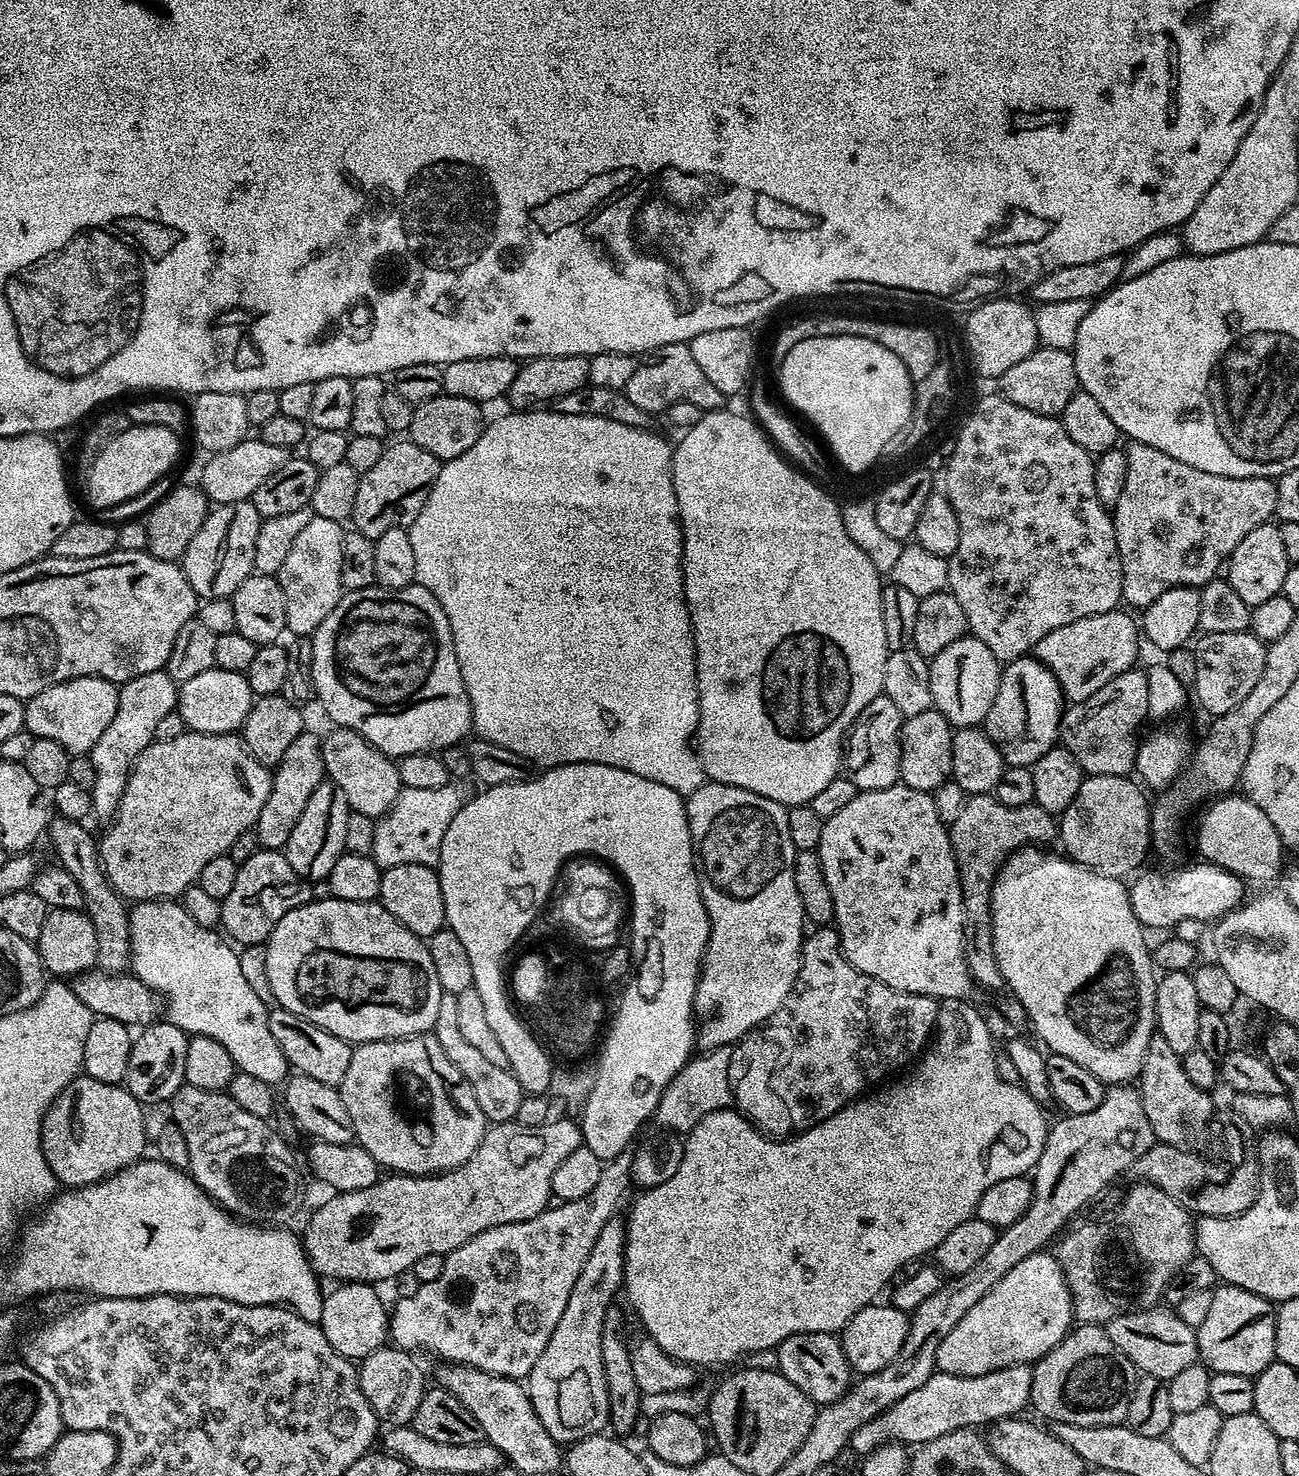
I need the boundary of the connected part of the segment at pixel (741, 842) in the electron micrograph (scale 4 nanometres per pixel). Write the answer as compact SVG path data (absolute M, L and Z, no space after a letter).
M705 782L698 786L698 790L687 793L686 807L688 809L688 825L692 839L692 855L696 861L696 873L700 883L702 903L706 906L706 914L710 922L708 945L704 951L704 958L700 966L700 980L696 984L696 1002L694 1012L697 1017L705 1016L704 1024L698 1028L698 1044L701 1049L711 1050L735 1045L742 1036L760 1027L764 1021L770 1019L782 1006L786 994L794 986L800 969L800 947L804 945L806 935L806 921L802 910L802 898L798 898L798 886L794 886L794 858L796 847L790 842L790 822L788 821L788 808L783 804L774 802L770 798L762 798L762 794L754 794L750 790L742 790L738 786Z

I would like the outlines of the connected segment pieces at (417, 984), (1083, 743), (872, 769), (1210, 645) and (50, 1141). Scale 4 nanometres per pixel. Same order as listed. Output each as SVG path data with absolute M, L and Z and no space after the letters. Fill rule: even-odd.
M312 900L290 910L266 941L266 973L275 1003L355 1046L431 1033L444 993L428 945L378 902Z
M1134 666L1130 670L1118 674L1118 678L1110 678L1110 682L1106 682L1106 686L1102 686L1102 690L1094 690L1094 694L1090 694L1090 698L1077 704L1069 703L1065 707L1064 714L1060 718L1058 740L1063 748L1070 750L1070 754L1074 754L1078 766L1088 776L1131 777L1133 775L1138 741L1142 736L1140 727L1143 726L1144 720L1149 719L1147 681L1147 671L1139 672L1139 667Z
M883 694L876 696L848 730L842 768L848 780L862 792L882 790L900 779L900 725L902 717L898 706Z
M1251 631L1238 634L1204 634L1194 644L1198 674L1194 685L1194 700L1208 711L1209 717L1234 710L1254 690L1266 662L1266 644L1253 636ZM1196 691L1196 692L1195 692Z
M83 1074L75 1076L58 1094L58 1098L54 1098L40 1124L42 1154L54 1178L65 1189L85 1188L87 1184L96 1184L107 1176L115 1176L126 1166L136 1163L145 1155L144 1147L150 1144L150 1132L148 1136L148 1128L144 1125L144 1112L145 1105L134 1099L128 1089L120 1084L98 1082L98 1078Z

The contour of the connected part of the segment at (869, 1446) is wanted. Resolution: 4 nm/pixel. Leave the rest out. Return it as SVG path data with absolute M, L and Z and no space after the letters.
M1012 1364L1002 1370L994 1370L981 1376L955 1376L939 1370L932 1373L918 1390L910 1390L906 1398L898 1398L894 1406L890 1406L882 1414L878 1414L870 1422L858 1426L852 1435L851 1451L856 1451L860 1458L872 1455L882 1444L898 1443L905 1446L919 1446L926 1442L934 1442L934 1438L942 1438L942 1434L950 1434L950 1430L962 1430L973 1426L991 1426L997 1420L1015 1417L1025 1407L1029 1407L1032 1398L1032 1369L1026 1364Z

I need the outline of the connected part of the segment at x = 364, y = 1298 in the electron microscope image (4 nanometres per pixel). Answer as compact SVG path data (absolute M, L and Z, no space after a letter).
M340 1282L331 1293L325 1295L322 1306L322 1318L319 1326L326 1334L326 1342L338 1350L348 1360L359 1362L365 1360L374 1350L385 1347L390 1336L390 1312L384 1309L384 1300L375 1292L368 1282Z

